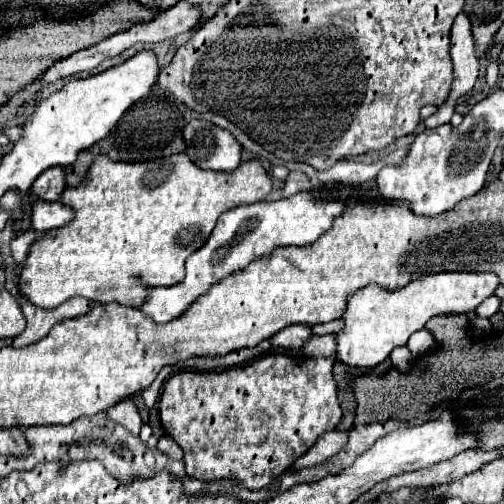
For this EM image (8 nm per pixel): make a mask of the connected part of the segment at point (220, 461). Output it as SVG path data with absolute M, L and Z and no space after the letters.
M268 354L254 362L222 372L178 372L174 374L160 398L160 422L184 450L186 474L198 480L230 478L250 490L260 490L274 482L278 474L290 468L320 434L334 430L342 418L338 388L332 378L336 358L290 358Z

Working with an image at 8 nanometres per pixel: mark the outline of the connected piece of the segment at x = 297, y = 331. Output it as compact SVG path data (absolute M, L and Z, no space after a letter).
M286 326L286 330L274 334L270 342L278 348L302 348L302 342L306 342L310 336L310 326Z

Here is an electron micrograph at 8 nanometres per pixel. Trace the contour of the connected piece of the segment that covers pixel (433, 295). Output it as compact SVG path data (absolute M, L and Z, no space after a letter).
M440 272L414 280L394 292L382 290L374 284L356 290L346 300L346 310L342 314L344 326L334 334L336 358L348 366L374 368L376 364L384 362L396 346L404 346L414 332L422 330L430 318L438 314L472 312L478 304L494 294L496 286L498 276L494 276L492 272Z

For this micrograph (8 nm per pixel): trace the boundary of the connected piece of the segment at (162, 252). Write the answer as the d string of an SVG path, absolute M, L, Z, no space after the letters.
M184 152L160 158L160 162L112 162L106 156L96 156L80 186L66 188L60 196L60 202L74 210L74 218L62 228L42 232L30 246L20 272L20 294L38 308L56 308L72 296L84 296L100 304L116 300L140 308L150 288L174 286L184 278L184 260L204 246L224 210L258 202L270 192L272 180L256 160L240 164L230 174L218 174L198 170Z

